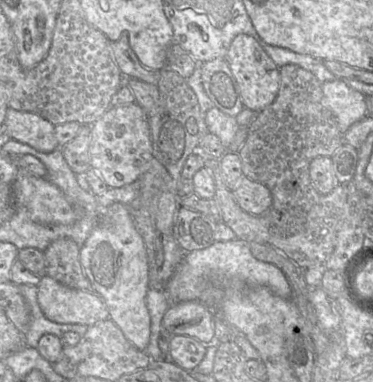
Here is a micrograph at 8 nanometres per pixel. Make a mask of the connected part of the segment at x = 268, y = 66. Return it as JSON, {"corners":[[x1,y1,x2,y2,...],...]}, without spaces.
{"corners":[[246,34,237,35,231,42,224,59,229,64,239,86,245,108,260,112,274,102,280,87,279,67,253,37]]}

